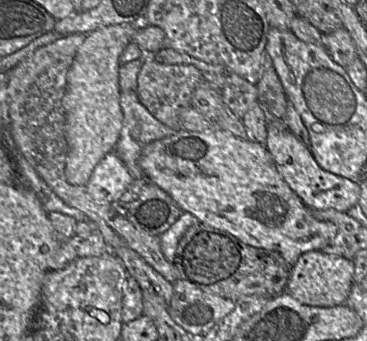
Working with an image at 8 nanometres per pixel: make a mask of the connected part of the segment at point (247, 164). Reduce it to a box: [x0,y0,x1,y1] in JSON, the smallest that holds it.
[139,127,337,266]

